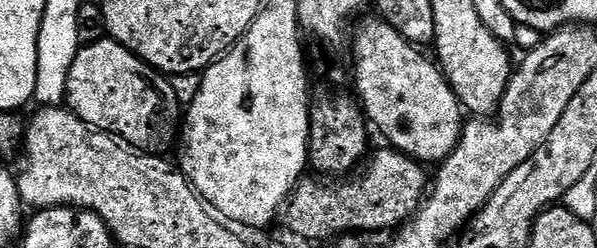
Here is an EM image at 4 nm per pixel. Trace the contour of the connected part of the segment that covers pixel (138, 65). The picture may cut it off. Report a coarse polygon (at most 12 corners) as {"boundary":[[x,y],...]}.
{"boundary":[[116,40],[80,47],[66,107],[140,154],[181,132],[170,79]]}

